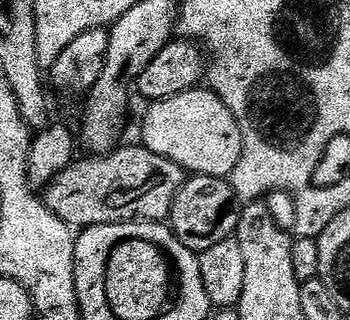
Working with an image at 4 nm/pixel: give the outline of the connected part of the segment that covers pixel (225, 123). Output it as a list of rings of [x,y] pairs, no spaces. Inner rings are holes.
[[[193,89],[152,103],[144,115],[142,145],[158,157],[174,161],[185,172],[228,179],[242,157],[242,131],[236,118],[211,89]]]

